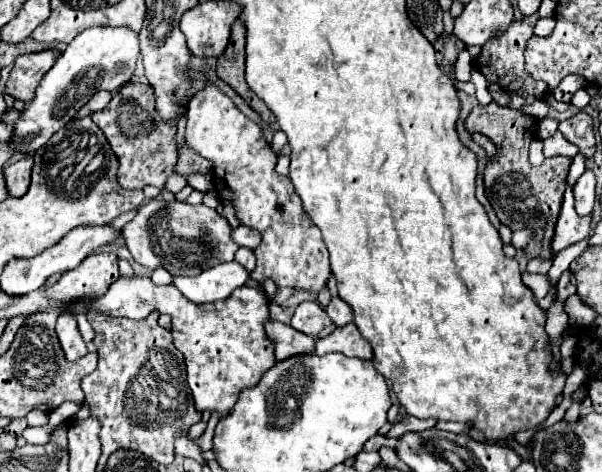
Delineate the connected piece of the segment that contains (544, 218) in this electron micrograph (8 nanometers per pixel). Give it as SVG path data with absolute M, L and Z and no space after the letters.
M496 103L478 105L466 119L468 131L480 131L493 141L497 147L496 157L490 158L490 163L484 173L486 195L492 203L494 213L506 225L506 221L518 221L520 227L530 227L536 231L534 241L524 249L528 257L542 257L552 261L554 251L550 249L550 241L554 237L554 225L558 221L558 213L562 207L562 195L566 189L566 175L570 167L568 157L552 157L546 159L544 165L532 167L528 161L528 145L536 139L538 119L526 115L522 111L500 107Z

